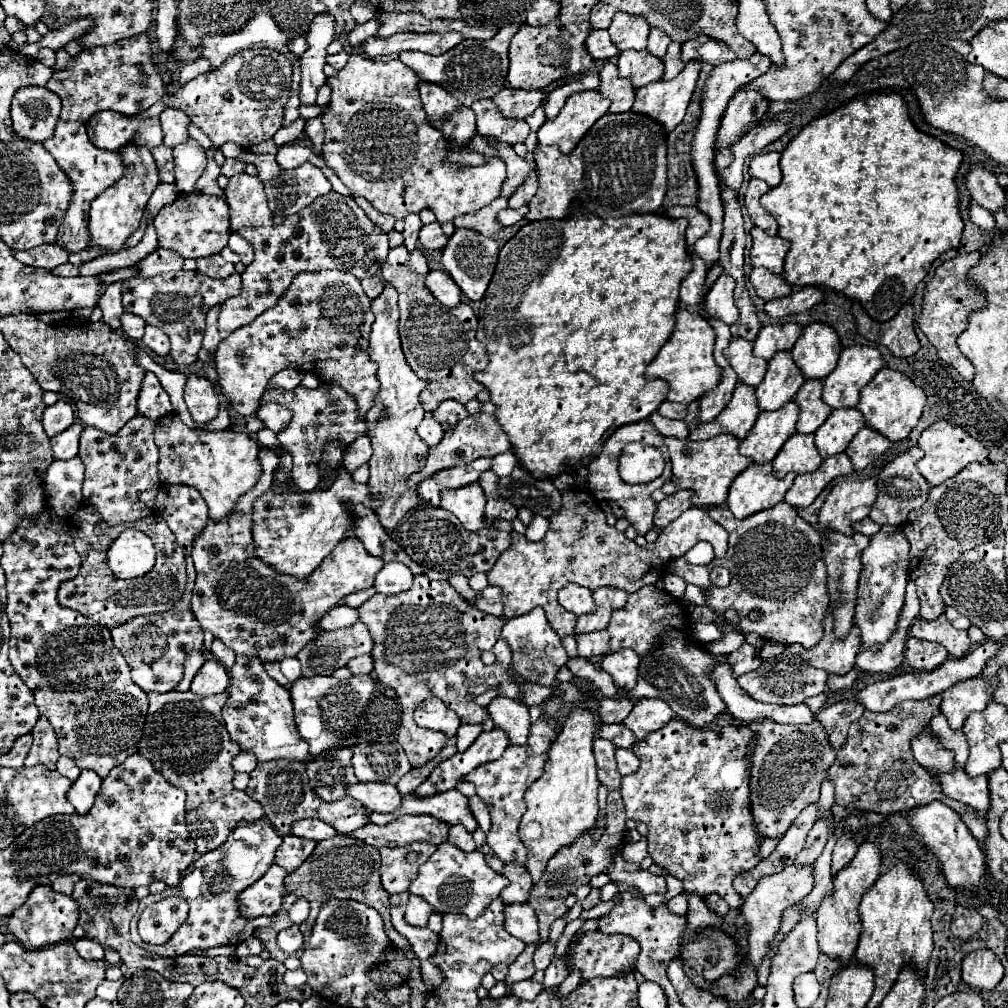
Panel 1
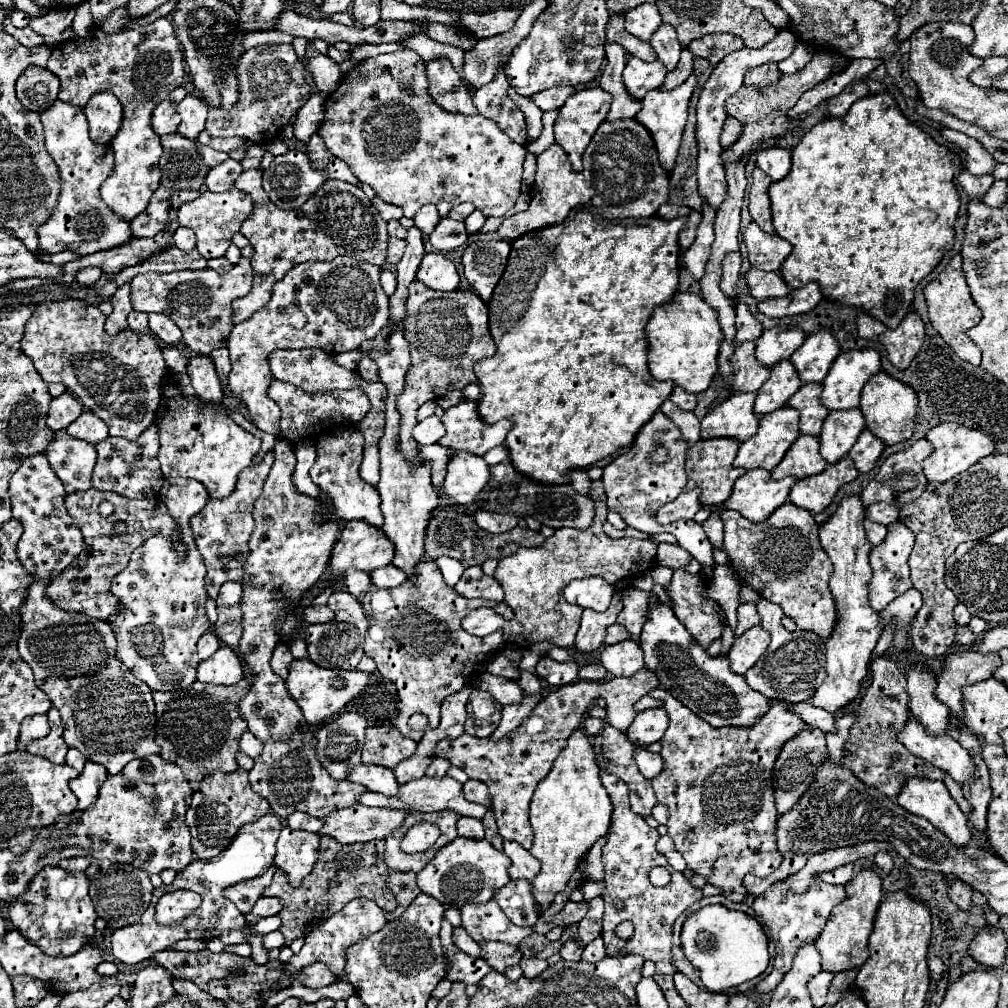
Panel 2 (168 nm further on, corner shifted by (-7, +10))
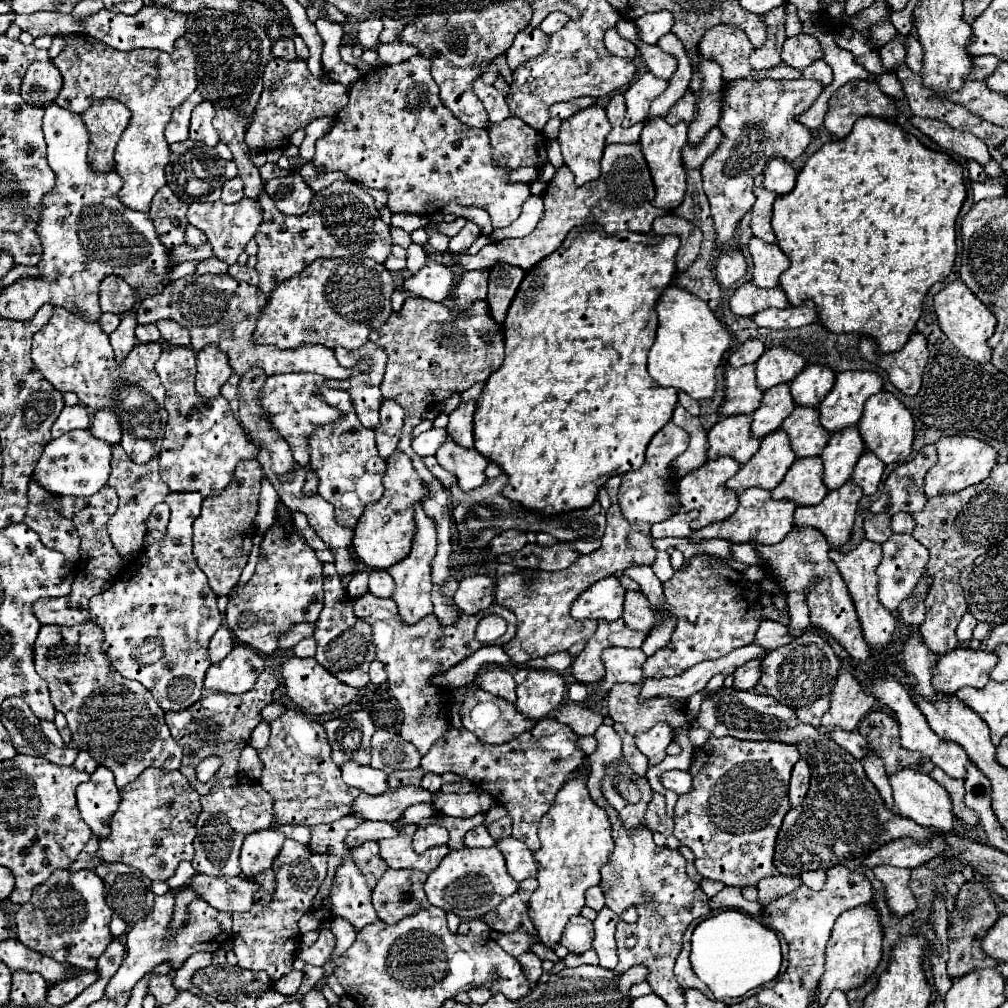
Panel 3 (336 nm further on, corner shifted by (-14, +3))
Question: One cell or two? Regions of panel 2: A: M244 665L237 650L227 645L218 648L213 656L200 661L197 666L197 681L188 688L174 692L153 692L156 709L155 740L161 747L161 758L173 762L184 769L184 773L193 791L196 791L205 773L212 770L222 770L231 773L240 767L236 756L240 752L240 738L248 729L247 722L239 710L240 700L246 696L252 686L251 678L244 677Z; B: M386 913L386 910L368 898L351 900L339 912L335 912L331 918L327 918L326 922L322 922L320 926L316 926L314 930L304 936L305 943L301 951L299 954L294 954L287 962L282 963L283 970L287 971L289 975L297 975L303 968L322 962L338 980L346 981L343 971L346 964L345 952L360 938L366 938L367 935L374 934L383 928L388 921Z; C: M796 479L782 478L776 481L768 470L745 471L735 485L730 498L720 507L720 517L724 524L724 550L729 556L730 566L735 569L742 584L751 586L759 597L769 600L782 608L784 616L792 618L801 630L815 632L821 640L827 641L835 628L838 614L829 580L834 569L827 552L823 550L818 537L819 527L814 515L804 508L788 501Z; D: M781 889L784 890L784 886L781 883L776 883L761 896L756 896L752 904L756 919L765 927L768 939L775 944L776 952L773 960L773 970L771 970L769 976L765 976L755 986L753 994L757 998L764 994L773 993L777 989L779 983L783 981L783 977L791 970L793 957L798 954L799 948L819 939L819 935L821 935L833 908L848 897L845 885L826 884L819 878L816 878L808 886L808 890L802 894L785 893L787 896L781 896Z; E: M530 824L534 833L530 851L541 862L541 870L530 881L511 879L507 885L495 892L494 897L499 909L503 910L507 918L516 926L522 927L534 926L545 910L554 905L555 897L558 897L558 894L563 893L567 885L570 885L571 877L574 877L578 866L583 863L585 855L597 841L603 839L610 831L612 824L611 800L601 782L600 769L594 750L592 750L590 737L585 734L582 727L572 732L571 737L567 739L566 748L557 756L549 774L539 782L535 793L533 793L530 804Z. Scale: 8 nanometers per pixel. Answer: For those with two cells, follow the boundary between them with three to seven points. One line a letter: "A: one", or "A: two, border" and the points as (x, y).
A: two, border (243, 677), (232, 684), (213, 684), (197, 681)
B: one
C: two, border (787, 500), (765, 521), (760, 521), (757, 524), (746, 519), (733, 509), (721, 509)
D: one
E: two, border (530, 881), (535, 911), (540, 916)

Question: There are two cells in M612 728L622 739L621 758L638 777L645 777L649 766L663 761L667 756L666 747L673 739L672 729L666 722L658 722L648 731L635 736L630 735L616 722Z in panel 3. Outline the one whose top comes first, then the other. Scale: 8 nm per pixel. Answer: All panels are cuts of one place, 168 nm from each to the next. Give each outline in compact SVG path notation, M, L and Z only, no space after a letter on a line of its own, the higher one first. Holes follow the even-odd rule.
M614 722L612 728L622 739L622 755L623 761L630 767L638 777L645 777L649 769L648 758L640 752L636 747L634 736L625 731L622 725Z
M658 722L648 731L634 736L636 747L648 758L649 766L657 765L667 756L666 747L672 742L672 733L670 725Z

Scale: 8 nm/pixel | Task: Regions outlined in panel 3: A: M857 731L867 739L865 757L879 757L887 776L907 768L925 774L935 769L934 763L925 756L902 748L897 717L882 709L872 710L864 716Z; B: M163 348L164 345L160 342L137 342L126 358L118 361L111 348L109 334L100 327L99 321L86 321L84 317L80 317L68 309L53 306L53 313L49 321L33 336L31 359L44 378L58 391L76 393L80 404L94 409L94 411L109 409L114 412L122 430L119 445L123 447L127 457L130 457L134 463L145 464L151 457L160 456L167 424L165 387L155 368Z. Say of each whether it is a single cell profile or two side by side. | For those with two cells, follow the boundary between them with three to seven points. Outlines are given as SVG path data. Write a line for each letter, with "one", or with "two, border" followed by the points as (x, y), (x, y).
A: one
B: one

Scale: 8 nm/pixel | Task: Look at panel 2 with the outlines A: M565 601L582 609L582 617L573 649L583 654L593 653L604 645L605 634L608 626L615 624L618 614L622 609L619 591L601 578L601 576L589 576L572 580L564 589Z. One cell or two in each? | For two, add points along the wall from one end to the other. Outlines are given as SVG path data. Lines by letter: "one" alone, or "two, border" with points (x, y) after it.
A: two, border (618, 591), (612, 596), (606, 610), (595, 611), (589, 608), (583, 610)

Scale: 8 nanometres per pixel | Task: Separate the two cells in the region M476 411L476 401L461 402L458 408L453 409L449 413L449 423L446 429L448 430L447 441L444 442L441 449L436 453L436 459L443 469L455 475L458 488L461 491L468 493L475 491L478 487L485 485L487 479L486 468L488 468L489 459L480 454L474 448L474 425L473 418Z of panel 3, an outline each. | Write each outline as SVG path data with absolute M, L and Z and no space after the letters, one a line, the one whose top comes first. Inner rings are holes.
M476 401L461 402L458 408L449 413L448 430L449 438L465 449L474 448L473 418L476 411Z
M447 438L441 449L436 453L436 459L443 469L455 475L458 488L468 493L485 485L487 479L486 468L489 459L480 454L476 448L465 449Z

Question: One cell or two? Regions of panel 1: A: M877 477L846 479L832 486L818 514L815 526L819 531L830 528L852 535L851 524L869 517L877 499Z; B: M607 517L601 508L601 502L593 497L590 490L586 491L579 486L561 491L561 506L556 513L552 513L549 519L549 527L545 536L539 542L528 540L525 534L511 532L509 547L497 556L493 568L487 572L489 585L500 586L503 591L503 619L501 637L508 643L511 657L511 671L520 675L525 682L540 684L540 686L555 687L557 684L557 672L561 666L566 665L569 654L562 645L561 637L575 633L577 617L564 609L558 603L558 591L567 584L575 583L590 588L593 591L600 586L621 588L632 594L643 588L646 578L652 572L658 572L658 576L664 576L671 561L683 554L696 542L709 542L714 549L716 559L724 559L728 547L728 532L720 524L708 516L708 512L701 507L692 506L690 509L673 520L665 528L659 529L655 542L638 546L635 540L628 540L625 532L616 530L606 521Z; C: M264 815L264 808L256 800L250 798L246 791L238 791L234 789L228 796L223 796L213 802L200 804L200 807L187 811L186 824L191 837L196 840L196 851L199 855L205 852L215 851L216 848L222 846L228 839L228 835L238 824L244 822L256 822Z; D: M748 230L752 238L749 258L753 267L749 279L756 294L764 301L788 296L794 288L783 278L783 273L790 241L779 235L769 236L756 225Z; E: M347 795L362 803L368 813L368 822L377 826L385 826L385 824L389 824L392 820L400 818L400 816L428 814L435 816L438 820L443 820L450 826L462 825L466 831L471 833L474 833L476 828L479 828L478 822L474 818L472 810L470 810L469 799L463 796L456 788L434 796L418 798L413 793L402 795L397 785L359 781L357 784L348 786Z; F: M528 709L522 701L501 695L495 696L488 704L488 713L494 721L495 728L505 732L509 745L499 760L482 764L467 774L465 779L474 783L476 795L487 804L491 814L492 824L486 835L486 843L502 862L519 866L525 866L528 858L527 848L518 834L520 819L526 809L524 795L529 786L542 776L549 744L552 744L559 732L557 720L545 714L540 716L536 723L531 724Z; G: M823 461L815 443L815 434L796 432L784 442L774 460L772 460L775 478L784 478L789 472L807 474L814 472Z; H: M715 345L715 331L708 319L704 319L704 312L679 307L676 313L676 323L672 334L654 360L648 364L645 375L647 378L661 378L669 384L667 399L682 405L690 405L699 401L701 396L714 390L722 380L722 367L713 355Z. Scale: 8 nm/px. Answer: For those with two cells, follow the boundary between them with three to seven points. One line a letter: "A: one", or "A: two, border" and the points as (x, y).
A: one
B: two, border (504, 618), (523, 614), (533, 607), (539, 606), (543, 610), (549, 625), (561, 636)
C: one
D: two, border (753, 267), (763, 266), (769, 271), (782, 275)
E: two, border (403, 795), (396, 809), (385, 813), (370, 812), (368, 814)
F: two, border (531, 724), (525, 746), (509, 745)
G: one
H: one

